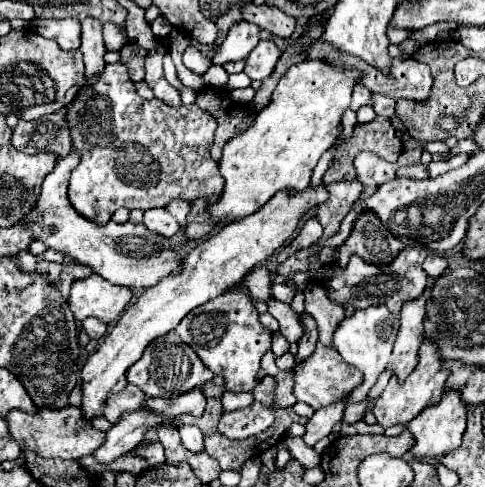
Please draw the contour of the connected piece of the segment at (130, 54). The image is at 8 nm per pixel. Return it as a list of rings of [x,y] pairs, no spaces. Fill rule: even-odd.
[[[128,42],[120,50],[120,56],[122,56],[122,64],[126,64],[130,70],[132,82],[142,82],[144,80],[144,58],[148,56],[148,52],[140,48],[136,42]]]

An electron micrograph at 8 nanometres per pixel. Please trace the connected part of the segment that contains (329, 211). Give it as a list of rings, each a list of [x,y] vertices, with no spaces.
[[[336,182],[336,184],[328,184],[326,188],[330,192],[330,198],[328,202],[316,208],[316,220],[324,228],[322,238],[330,238],[332,234],[336,234],[344,216],[352,210],[352,204],[360,198],[364,184],[362,182]]]

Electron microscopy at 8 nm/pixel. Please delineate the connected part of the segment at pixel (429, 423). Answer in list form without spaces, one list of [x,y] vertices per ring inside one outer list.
[[[452,388],[452,390],[444,392],[440,404],[428,406],[428,410],[422,410],[422,412],[408,424],[408,430],[414,434],[416,444],[414,444],[414,448],[412,448],[408,454],[402,456],[404,460],[414,460],[416,456],[428,456],[428,458],[432,458],[432,460],[438,460],[442,454],[458,448],[460,442],[462,442],[464,430],[466,430],[466,402],[462,402],[460,390],[454,390],[454,388]]]

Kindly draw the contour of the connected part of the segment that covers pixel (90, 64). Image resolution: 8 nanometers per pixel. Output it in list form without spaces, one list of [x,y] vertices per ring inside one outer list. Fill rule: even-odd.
[[[86,18],[82,22],[82,46],[80,52],[84,54],[84,66],[86,66],[86,76],[100,76],[104,72],[104,38],[102,38],[102,23],[96,22],[94,18]]]

